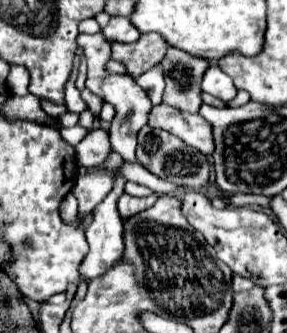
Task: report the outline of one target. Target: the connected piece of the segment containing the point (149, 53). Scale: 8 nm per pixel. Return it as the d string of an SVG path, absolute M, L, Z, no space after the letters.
M149 32L149 34L141 34L139 40L129 44L111 42L111 50L113 50L111 58L123 62L127 66L127 74L131 78L137 78L145 70L159 64L159 60L165 56L167 42L161 34Z

